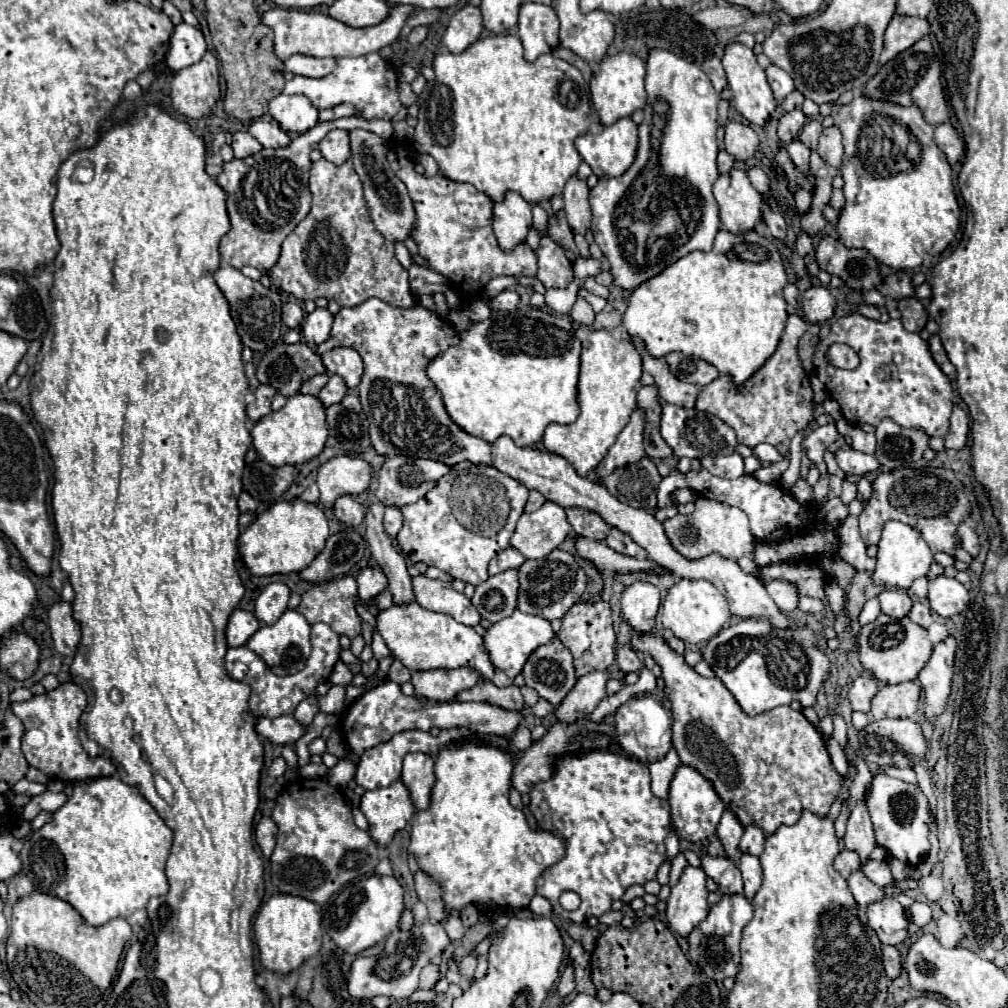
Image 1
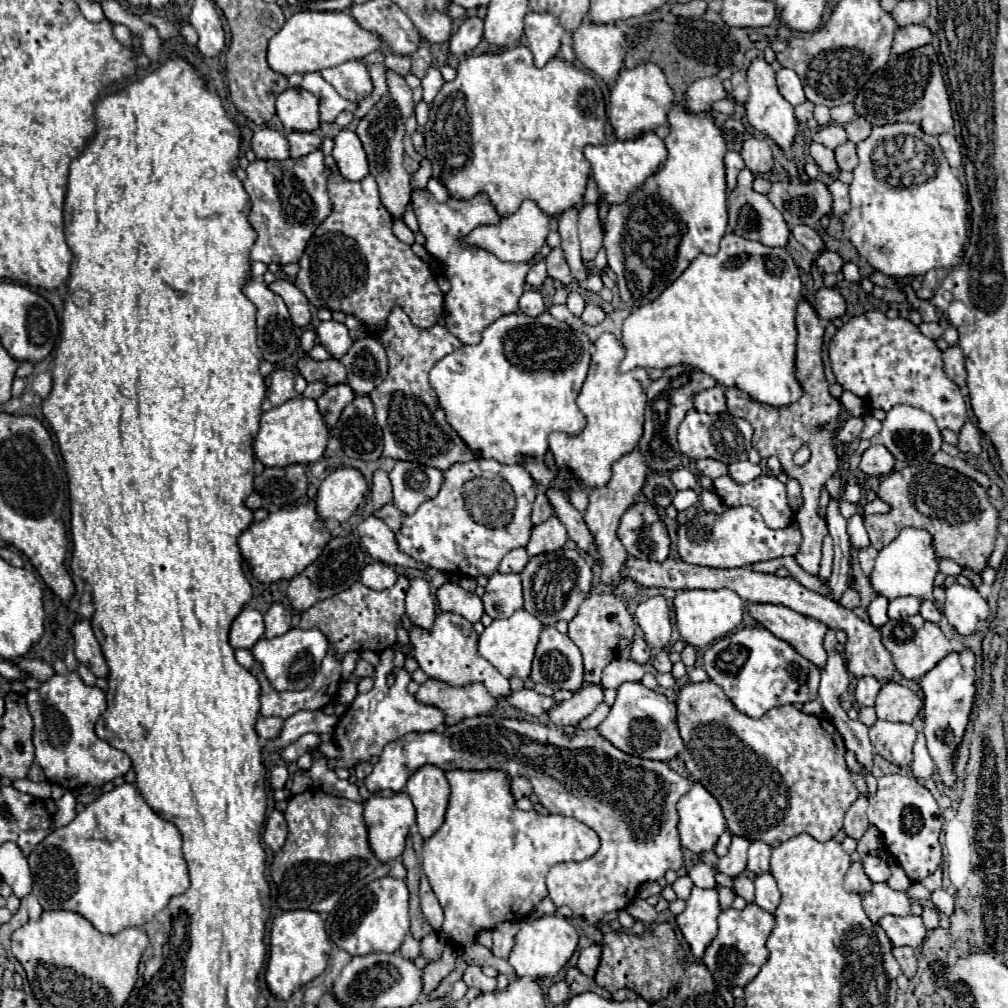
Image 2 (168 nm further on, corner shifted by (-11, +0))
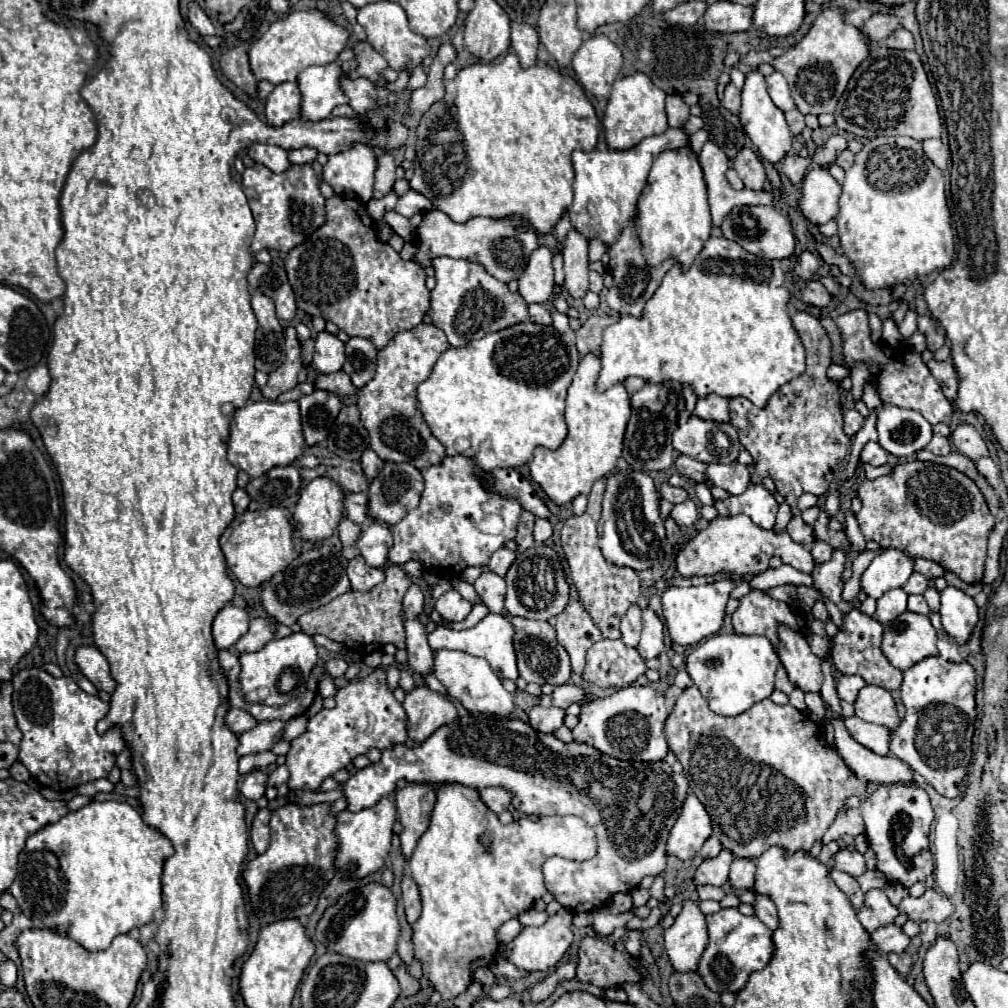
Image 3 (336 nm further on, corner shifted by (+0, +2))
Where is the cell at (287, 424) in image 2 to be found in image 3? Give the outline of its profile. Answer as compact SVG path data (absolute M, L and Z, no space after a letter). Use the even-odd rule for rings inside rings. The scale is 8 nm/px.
M258 401L240 407L230 423L228 459L250 477L264 475L270 467L290 465L304 455L306 439L302 431L302 417L296 401Z

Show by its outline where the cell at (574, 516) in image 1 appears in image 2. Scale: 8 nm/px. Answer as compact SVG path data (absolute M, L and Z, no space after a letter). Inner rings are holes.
M635 449L629 455L621 457L615 465L613 465L613 475L611 481L605 487L597 487L591 489L589 493L589 507L583 515L585 525L589 527L593 541L597 545L597 553L599 553L599 565L601 565L601 583L609 585L609 587L617 587L619 581L623 579L623 565L627 561L627 551L621 545L619 537L617 537L617 527L619 527L619 519L625 513L625 509L629 505L633 505L635 497L639 497L641 487L645 483L645 475L647 475L647 465L641 457L641 453Z

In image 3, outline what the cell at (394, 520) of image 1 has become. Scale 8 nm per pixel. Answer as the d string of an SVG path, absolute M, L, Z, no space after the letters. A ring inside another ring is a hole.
M350 493L344 497L344 509L346 517L352 519L358 525L372 523L368 515L368 493Z

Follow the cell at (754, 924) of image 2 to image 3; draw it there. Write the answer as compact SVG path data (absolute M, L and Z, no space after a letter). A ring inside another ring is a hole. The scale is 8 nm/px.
M720 909L718 913L708 915L706 923L710 939L700 957L698 973L712 991L738 993L746 985L748 975L766 967L766 963L770 961L770 955L774 951L772 931L756 915L746 917L736 909Z

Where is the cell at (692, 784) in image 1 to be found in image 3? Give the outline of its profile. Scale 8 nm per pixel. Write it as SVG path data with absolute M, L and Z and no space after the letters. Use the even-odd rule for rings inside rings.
M688 793L680 817L670 829L666 851L678 859L692 859L712 835L712 823L694 793Z

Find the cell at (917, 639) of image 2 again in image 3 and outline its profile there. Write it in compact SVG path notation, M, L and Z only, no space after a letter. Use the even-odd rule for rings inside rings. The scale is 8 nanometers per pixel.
M906 611L884 625L882 653L896 669L906 671L918 661L938 655L936 639L936 629L926 615Z

